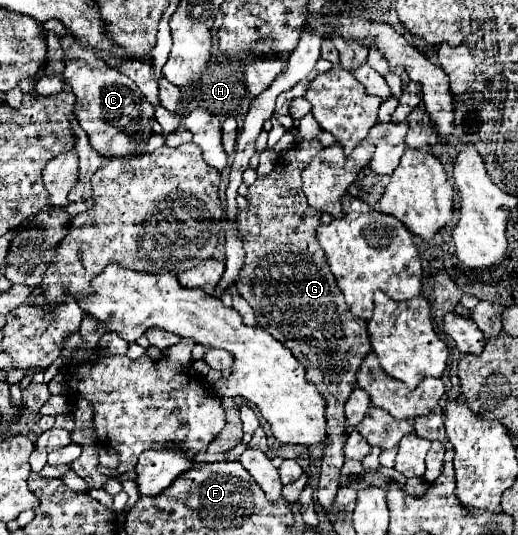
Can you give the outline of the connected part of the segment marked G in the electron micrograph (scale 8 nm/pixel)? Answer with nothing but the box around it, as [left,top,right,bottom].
[236,139,370,509]

